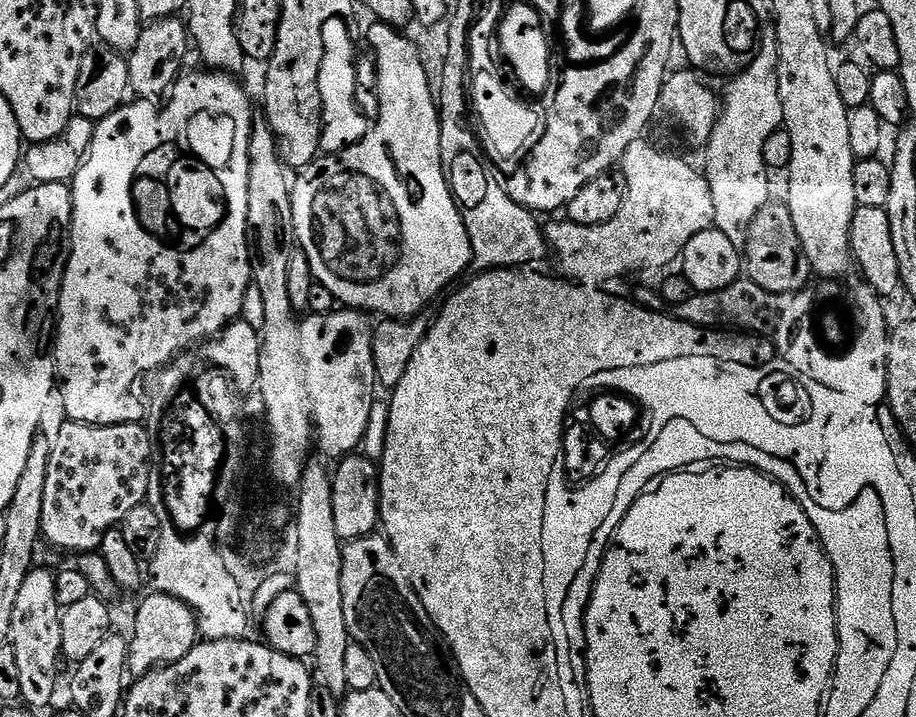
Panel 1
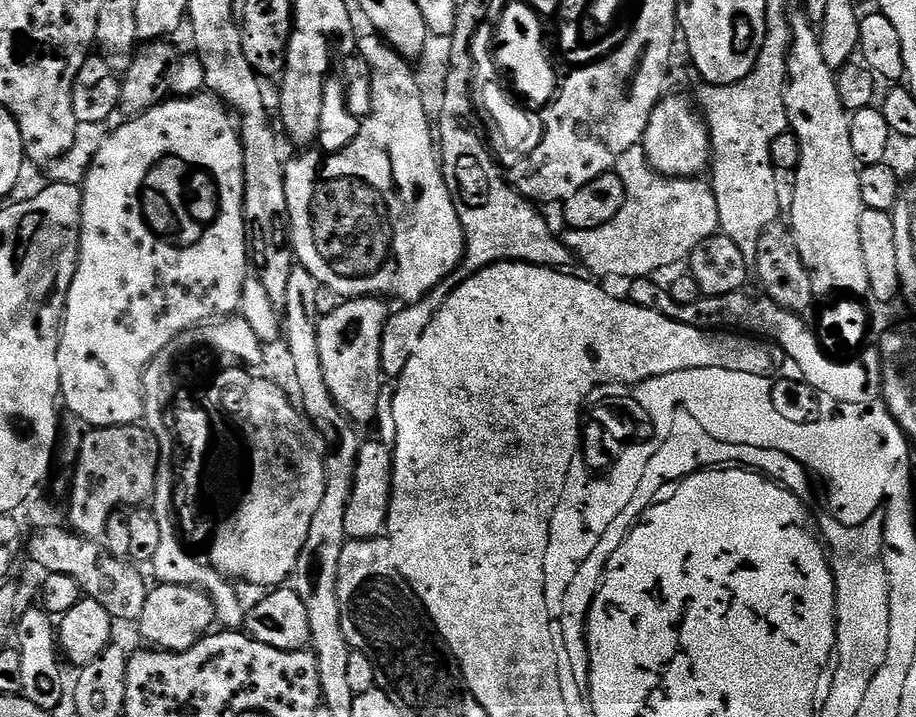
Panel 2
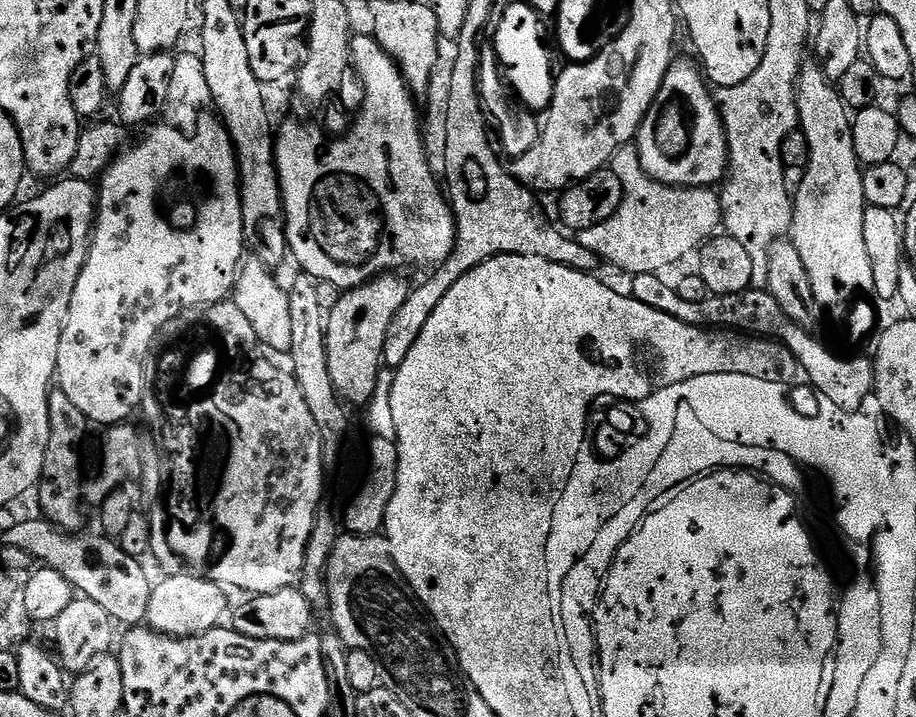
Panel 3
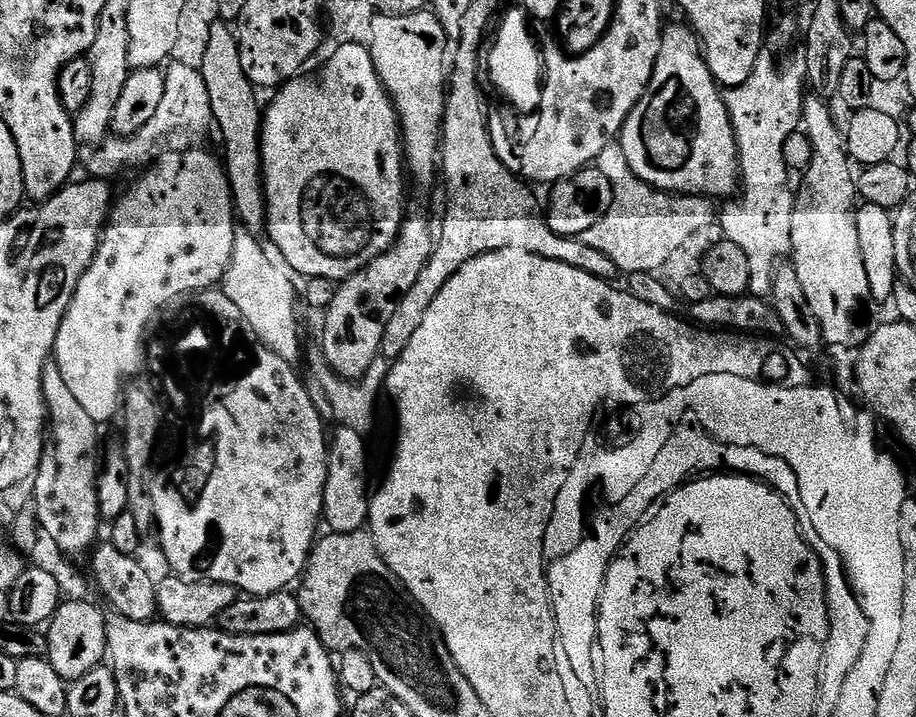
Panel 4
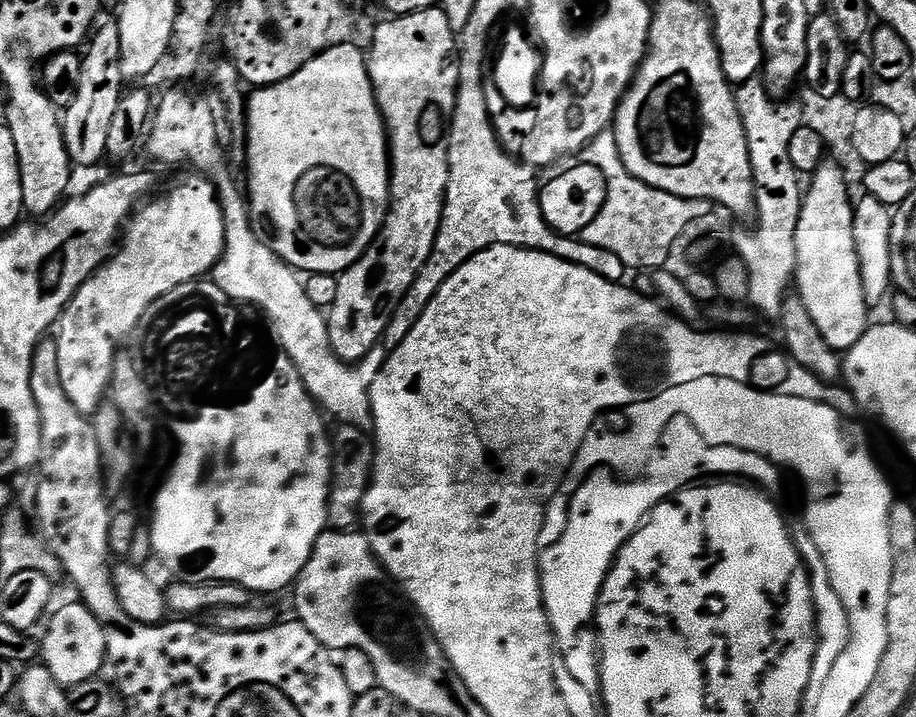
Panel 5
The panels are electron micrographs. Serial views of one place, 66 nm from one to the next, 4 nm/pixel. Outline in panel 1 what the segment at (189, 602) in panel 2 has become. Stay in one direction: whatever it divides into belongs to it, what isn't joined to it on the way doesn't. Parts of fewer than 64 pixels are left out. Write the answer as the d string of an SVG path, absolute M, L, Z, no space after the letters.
M153 591L151 595L141 602L136 612L128 646L128 672L136 678L144 676L152 668L186 658L186 654L190 654L190 650L198 643L196 616L190 606L170 594Z

